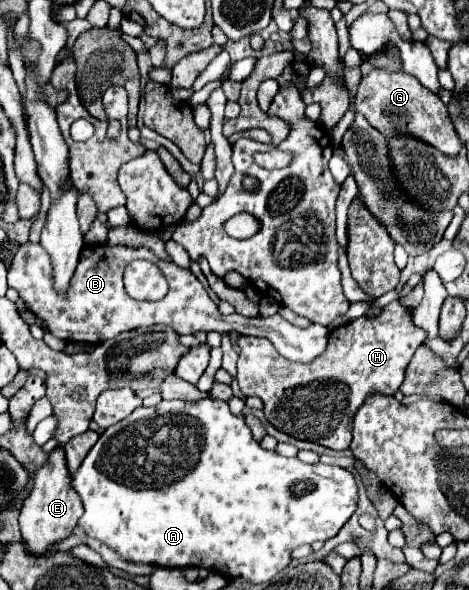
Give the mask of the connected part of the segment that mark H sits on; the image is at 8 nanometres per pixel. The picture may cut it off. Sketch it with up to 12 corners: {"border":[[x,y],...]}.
{"border":[[399,300],[291,362],[241,336],[237,380],[281,432],[345,450],[427,332]]}

